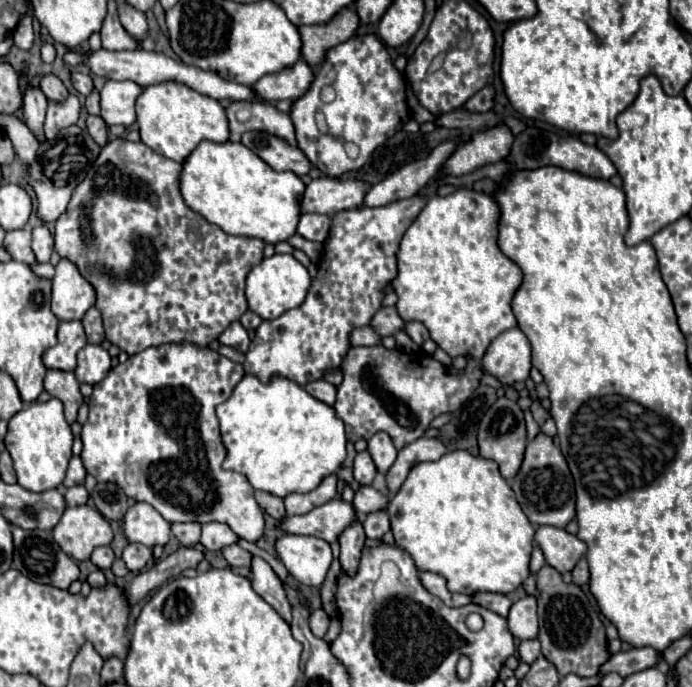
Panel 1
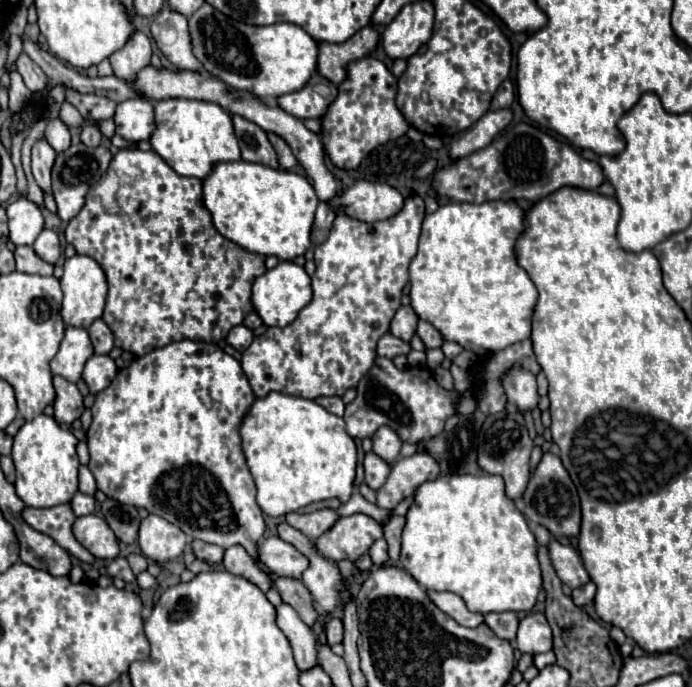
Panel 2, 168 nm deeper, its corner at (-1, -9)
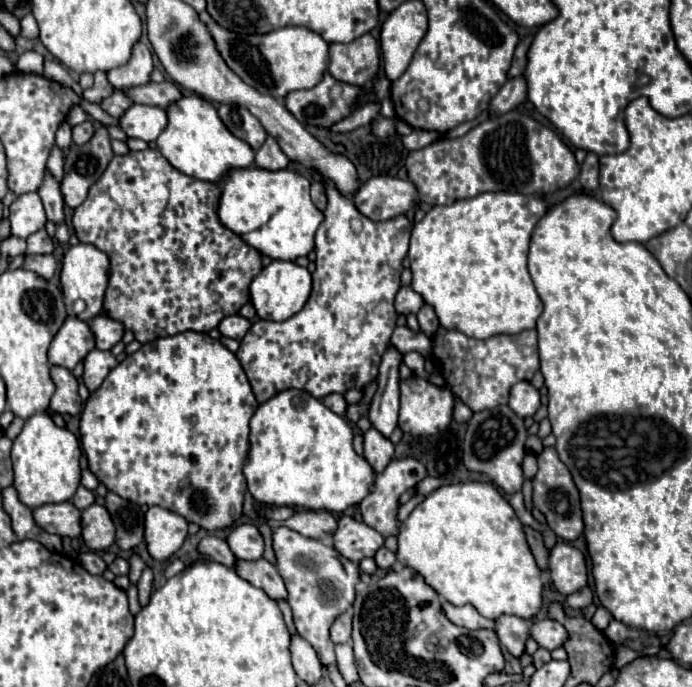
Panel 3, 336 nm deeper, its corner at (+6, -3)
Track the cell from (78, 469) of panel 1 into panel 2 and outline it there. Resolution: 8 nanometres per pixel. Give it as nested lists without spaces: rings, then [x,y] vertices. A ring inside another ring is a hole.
[[[82,466],[80,468],[78,478],[80,478],[80,492],[84,492],[88,496],[94,496],[96,494],[96,480],[94,480],[92,472],[88,470],[88,466]]]

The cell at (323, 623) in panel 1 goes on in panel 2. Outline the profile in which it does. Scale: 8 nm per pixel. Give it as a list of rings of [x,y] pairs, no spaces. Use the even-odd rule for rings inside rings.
[[[330,618],[330,620],[326,622],[326,638],[328,638],[328,644],[330,644],[330,646],[340,644],[340,642],[342,642],[342,636],[344,636],[342,620],[340,620],[340,618]]]

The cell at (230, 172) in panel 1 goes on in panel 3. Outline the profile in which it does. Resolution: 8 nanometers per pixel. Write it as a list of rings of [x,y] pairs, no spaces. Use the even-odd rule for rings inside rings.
[[[249,166],[249,168],[227,170],[221,176],[219,184],[223,186],[223,192],[219,196],[219,208],[217,208],[219,220],[225,228],[241,236],[241,240],[245,240],[249,246],[253,246],[265,256],[271,256],[273,260],[295,260],[297,256],[307,256],[313,250],[313,236],[323,220],[323,212],[319,212],[309,198],[311,182],[307,176],[291,170],[273,172],[273,170]]]

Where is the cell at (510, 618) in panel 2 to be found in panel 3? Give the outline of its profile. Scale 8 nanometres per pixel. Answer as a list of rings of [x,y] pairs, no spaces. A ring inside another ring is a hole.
[[[505,614],[495,620],[495,634],[501,646],[505,646],[515,658],[519,658],[525,650],[525,640],[529,638],[529,624],[527,620]]]

